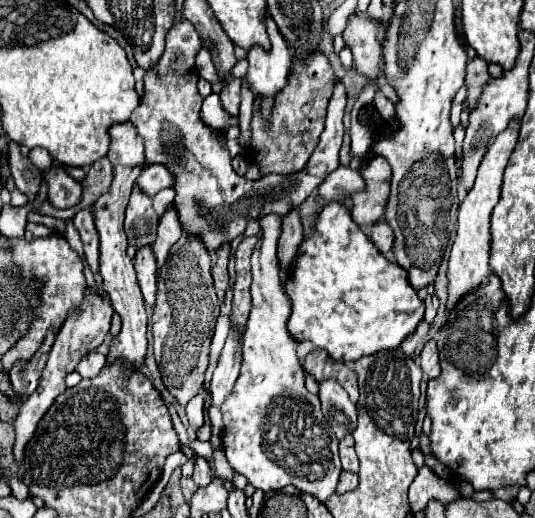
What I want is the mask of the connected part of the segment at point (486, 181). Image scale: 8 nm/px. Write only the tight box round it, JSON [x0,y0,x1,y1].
[446,123,518,311]

